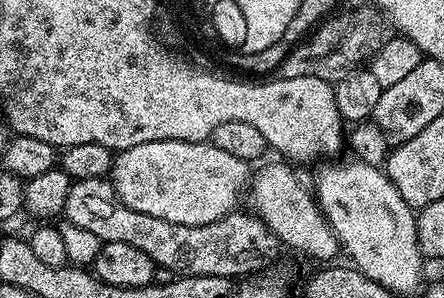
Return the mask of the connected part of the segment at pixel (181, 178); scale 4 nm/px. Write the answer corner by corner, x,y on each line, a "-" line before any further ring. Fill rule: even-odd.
142,142
115,153
110,179
112,189
130,210
162,218
178,226
206,226
237,211
250,187
249,161
233,158
210,142

